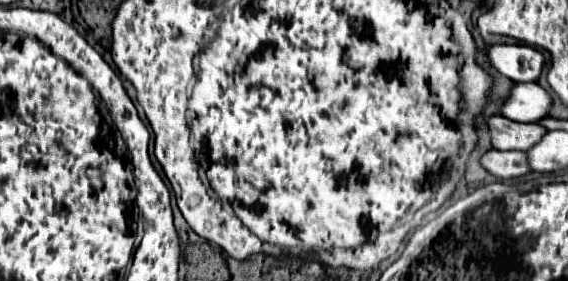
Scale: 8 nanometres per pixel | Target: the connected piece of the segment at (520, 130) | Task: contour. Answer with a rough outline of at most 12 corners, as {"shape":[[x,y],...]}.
{"shape":[[501,115],[487,123],[493,147],[527,151],[547,133],[537,123]]}

